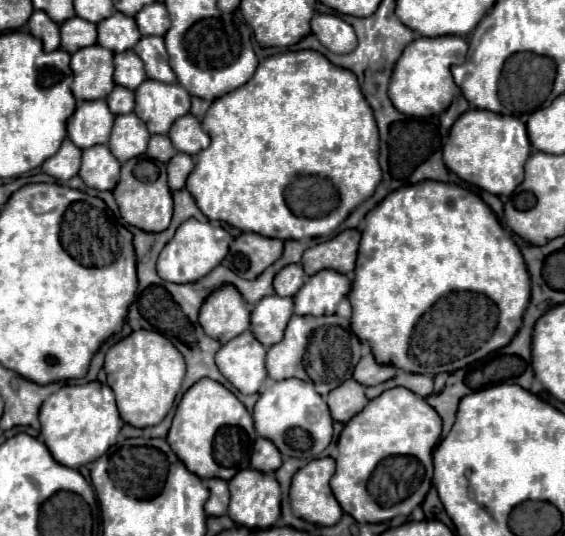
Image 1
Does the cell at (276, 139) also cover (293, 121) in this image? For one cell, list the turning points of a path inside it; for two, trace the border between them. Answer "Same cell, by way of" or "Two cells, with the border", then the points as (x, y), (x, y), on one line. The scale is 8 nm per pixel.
Same cell, by way of (282, 128)

